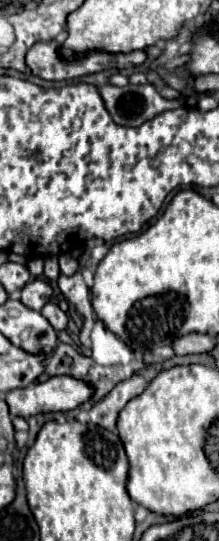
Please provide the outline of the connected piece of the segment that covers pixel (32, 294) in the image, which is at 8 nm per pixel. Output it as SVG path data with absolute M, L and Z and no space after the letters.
M34 278L22 288L22 298L20 300L32 310L40 310L48 302L50 296L52 296L50 284L42 278Z

